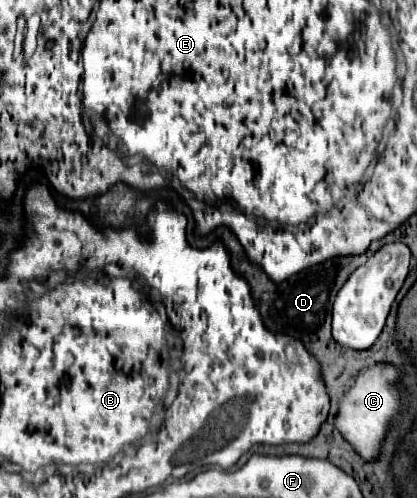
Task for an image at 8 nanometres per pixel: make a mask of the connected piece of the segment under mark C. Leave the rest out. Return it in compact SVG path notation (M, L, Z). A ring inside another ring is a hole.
M391 366L367 368L367 370L361 370L359 376L355 378L351 392L341 396L335 426L343 434L343 438L347 438L353 444L353 448L361 454L363 460L371 460L377 454L379 442L385 436L385 428L389 420L401 408L401 400L399 400L401 394L399 394L399 388L395 386L397 378L399 374Z

